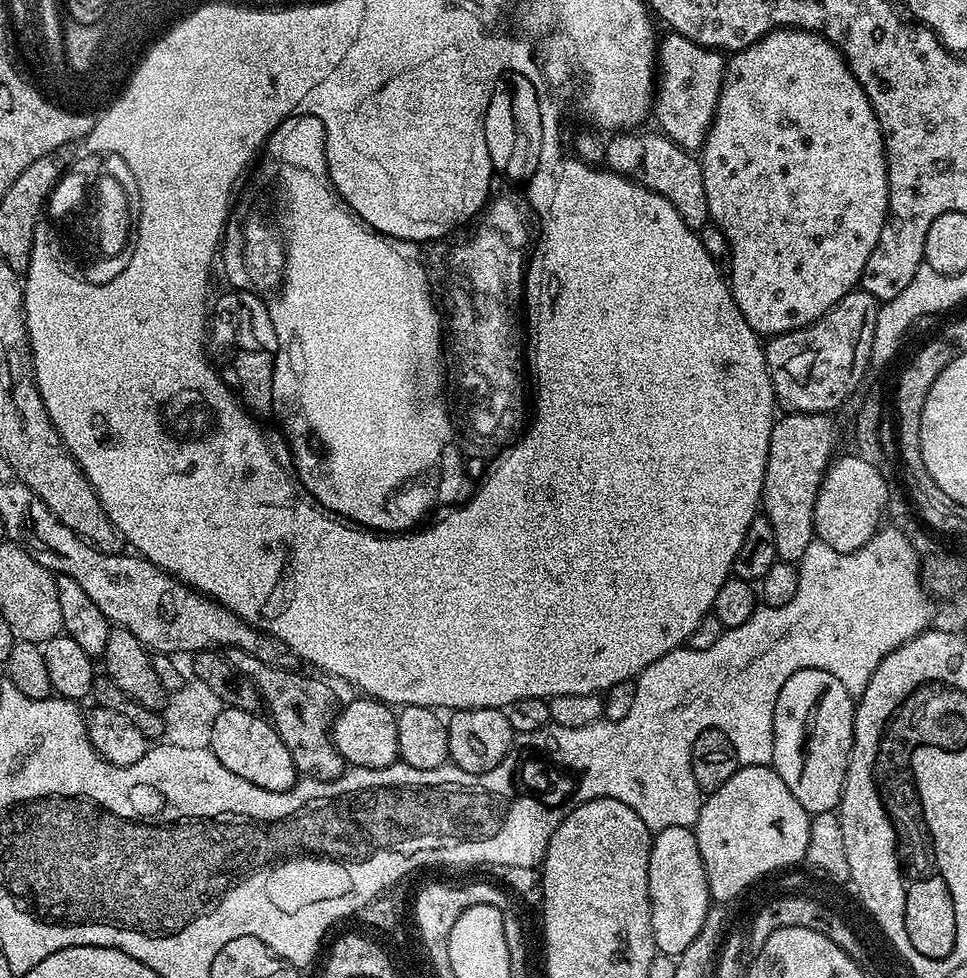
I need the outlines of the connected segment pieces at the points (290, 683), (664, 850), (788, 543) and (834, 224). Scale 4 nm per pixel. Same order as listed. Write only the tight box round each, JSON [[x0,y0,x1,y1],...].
[[222,648,344,780],[648,826,710,958],[762,412,836,562],[702,30,888,338]]

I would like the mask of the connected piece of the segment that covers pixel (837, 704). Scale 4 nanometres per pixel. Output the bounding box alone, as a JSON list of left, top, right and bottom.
[771,670,854,814]

